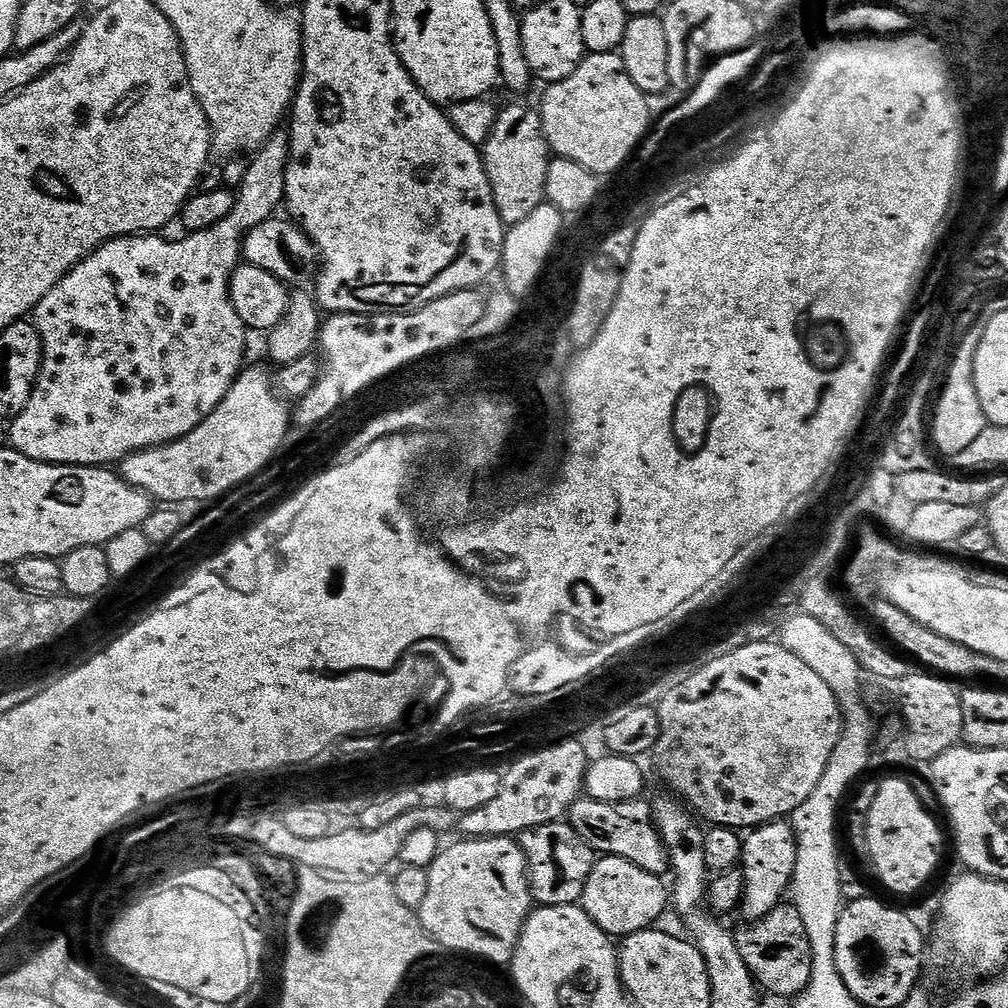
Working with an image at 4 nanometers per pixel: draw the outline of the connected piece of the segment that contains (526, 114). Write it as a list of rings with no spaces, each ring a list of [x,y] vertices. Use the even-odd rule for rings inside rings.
[[[512,104],[496,117],[496,128],[482,145],[484,169],[490,178],[490,190],[498,206],[498,214],[505,226],[523,222],[529,214],[534,214],[540,204],[545,203],[546,174],[550,163],[548,139],[544,137],[544,127],[540,113],[535,107]]]

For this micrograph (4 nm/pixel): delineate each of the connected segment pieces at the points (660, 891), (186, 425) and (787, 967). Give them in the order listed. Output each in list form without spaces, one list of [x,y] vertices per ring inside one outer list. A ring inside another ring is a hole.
[[[606,856],[597,859],[594,870],[586,886],[582,907],[586,914],[613,938],[633,936],[636,932],[646,932],[670,904],[670,892],[661,877],[650,874],[626,858]]]
[[[278,130],[249,159],[252,161],[247,161],[244,183],[239,189],[234,210],[222,222],[218,222],[218,226],[185,235],[185,240],[163,240],[163,235],[160,234],[126,236],[123,240],[111,240],[83,260],[72,272],[66,273],[58,286],[54,286],[54,290],[50,290],[50,294],[42,298],[34,313],[34,323],[42,338],[44,367],[40,369],[40,377],[36,379],[36,389],[30,402],[22,410],[22,414],[18,414],[15,420],[11,421],[11,447],[19,450],[26,458],[42,464],[61,464],[72,468],[116,466],[136,452],[161,448],[164,444],[173,444],[183,436],[189,436],[219,406],[245,367],[244,351],[248,348],[248,336],[250,337],[249,329],[245,328],[242,318],[238,318],[238,310],[234,310],[234,302],[230,298],[230,282],[236,268],[242,263],[244,237],[262,222],[273,219],[279,213],[276,211],[281,211],[286,194],[286,166],[290,158],[289,137],[287,131]]]
[[[781,902],[763,919],[744,927],[748,928],[735,933],[736,942],[742,958],[745,959],[745,966],[749,968],[757,985],[772,996],[801,996],[810,982],[812,951],[810,934],[806,934],[802,914],[798,914],[795,904]]]

